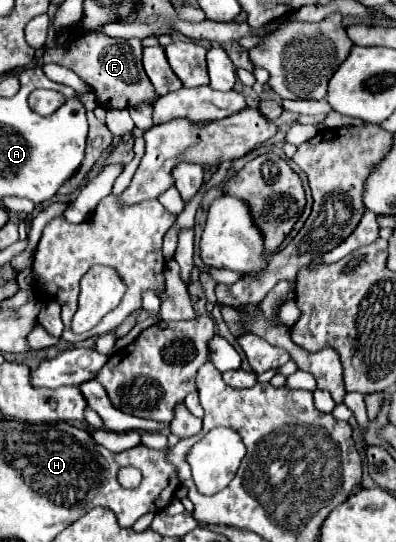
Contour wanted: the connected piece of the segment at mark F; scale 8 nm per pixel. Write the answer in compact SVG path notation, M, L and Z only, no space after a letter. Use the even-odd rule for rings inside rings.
M82 32L68 40L66 46L48 48L44 62L56 62L72 68L96 94L106 110L122 110L138 104L154 104L158 100L152 82L142 68L142 42L138 38L110 38L100 32Z

